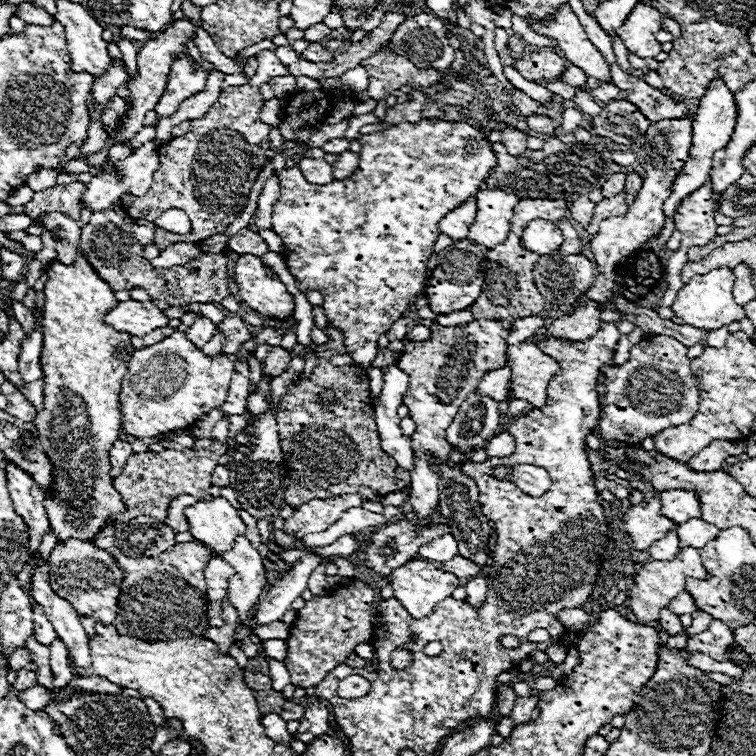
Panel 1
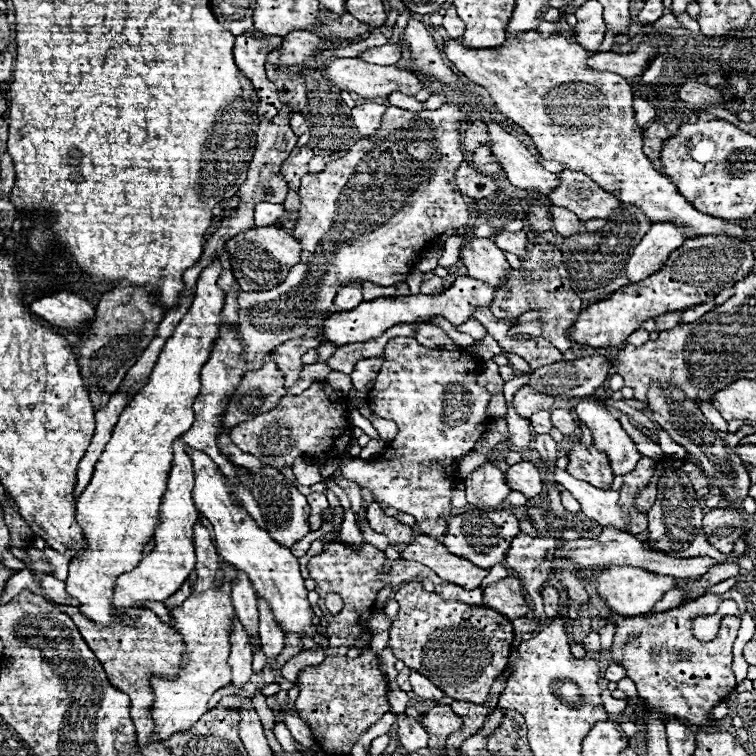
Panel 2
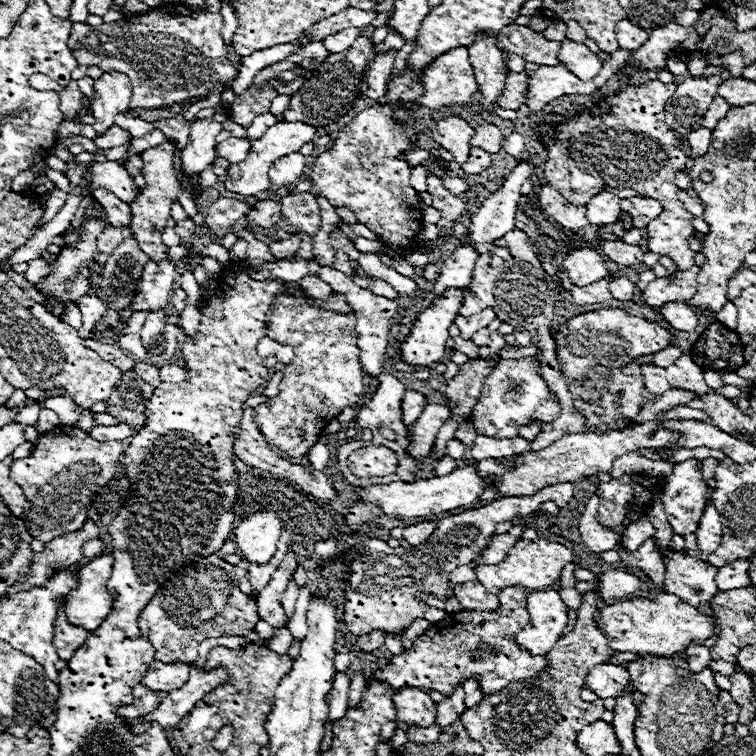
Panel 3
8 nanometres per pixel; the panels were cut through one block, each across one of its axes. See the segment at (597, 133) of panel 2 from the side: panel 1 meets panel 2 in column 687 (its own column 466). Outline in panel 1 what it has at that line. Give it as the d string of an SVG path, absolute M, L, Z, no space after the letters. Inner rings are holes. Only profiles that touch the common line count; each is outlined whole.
M468 198L464 204L448 212L444 220L440 220L440 232L448 234L454 240L464 240L470 224L474 222L474 216L476 216L476 200Z

